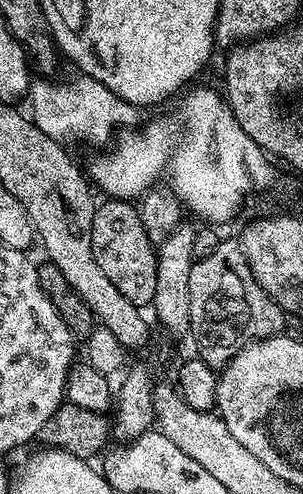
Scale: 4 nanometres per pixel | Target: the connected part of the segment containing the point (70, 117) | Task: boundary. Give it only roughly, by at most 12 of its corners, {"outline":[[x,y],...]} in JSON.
{"outline":[[83,76],[33,81],[32,123],[50,140],[103,147],[136,106]]}

